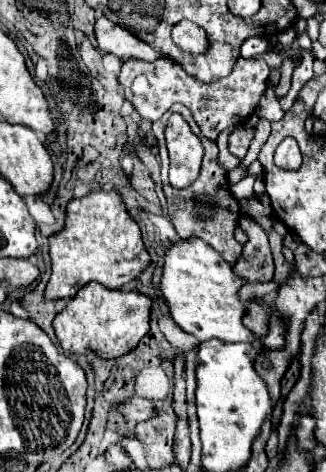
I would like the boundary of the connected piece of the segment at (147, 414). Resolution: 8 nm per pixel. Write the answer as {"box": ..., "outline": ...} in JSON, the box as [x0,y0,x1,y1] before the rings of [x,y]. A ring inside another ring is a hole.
{"box":[116,398,158,424],"outline":[[[130,398],[130,402],[118,404],[116,408],[124,414],[124,418],[130,424],[138,424],[138,422],[150,420],[150,418],[154,418],[158,414],[156,406],[150,400],[144,400],[144,398]]]}

